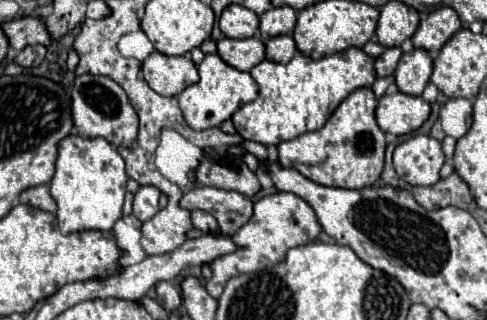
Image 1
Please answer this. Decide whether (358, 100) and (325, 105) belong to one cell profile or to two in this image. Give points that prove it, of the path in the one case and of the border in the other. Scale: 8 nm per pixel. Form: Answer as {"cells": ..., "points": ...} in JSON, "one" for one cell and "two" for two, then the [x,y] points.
{"cells":"two","points":[[278,146],[282,142],[298,138],[300,134],[320,130],[344,98],[347,98],[358,88],[371,87]]}

